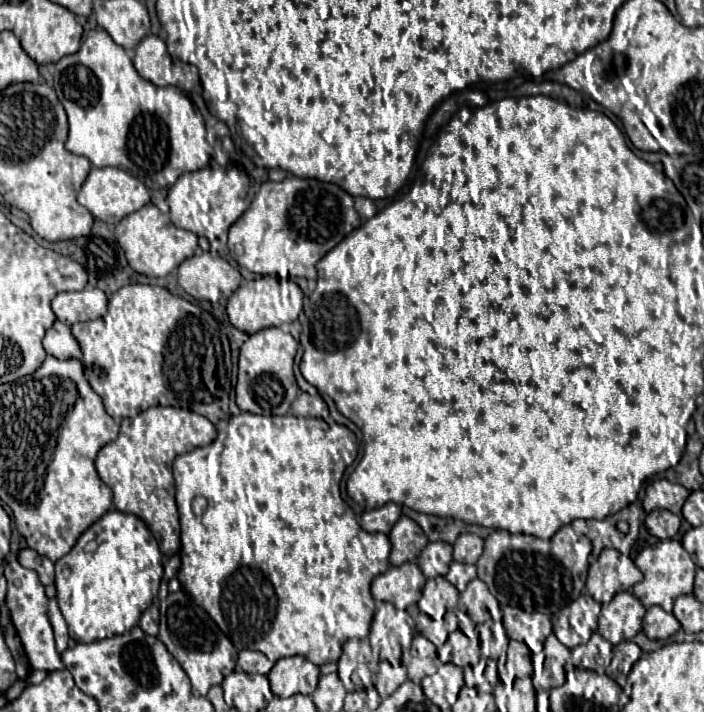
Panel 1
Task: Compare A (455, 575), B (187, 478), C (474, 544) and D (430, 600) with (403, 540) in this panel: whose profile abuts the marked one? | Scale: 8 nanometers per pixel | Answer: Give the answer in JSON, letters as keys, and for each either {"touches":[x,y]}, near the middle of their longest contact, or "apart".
{"A":"apart","B":{"touches":[390,549]},"C":"apart","D":"apart"}

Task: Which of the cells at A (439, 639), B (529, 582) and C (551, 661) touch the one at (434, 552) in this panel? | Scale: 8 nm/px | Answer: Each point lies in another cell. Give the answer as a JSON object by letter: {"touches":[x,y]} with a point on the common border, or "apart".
{"A":"apart","B":"apart","C":"apart"}

